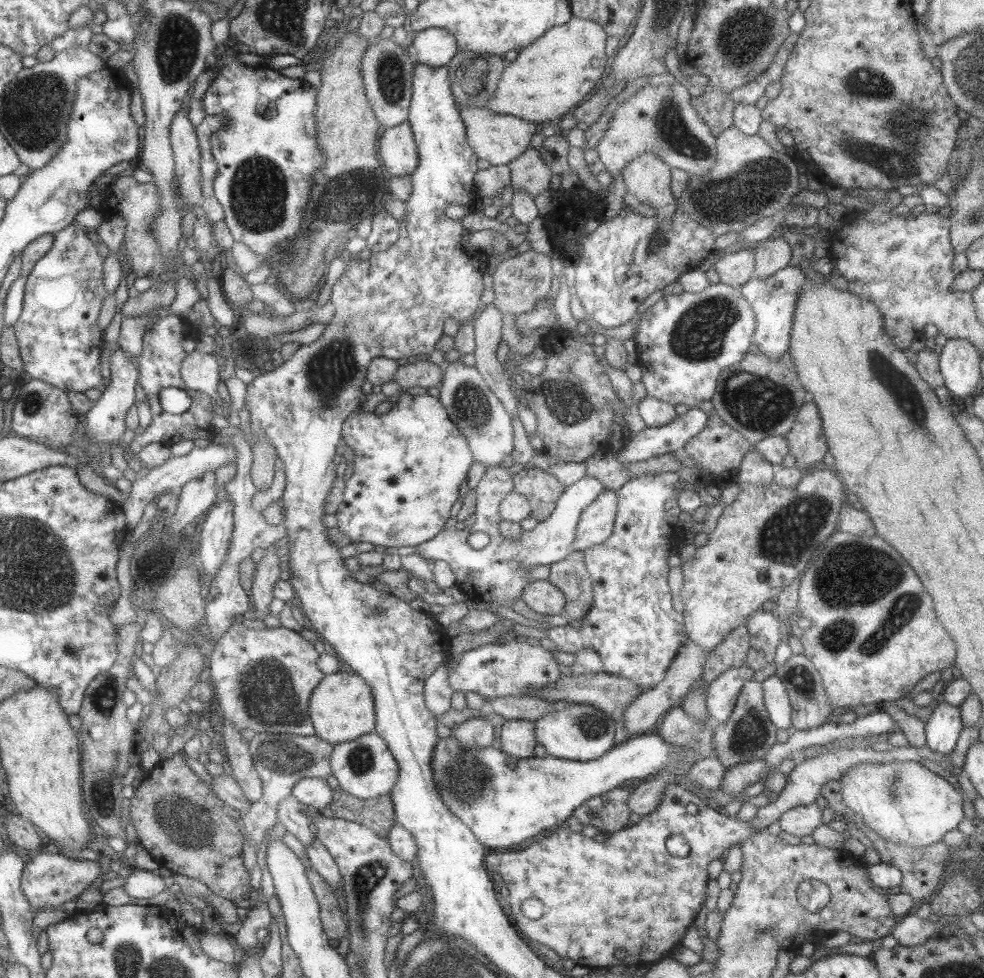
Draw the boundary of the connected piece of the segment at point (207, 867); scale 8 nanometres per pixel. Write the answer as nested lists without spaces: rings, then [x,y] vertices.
[[[177,753],[171,758],[160,760],[150,770],[131,799],[130,817],[146,851],[160,867],[176,874],[201,880],[217,895],[228,899],[245,898],[251,890],[251,872],[243,862],[242,814],[218,798],[212,786],[185,763],[184,754]]]

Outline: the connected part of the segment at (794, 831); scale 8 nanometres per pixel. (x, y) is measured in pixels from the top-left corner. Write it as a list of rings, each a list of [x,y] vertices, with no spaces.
[[[817,804],[807,806],[797,806],[796,808],[786,810],[779,817],[778,824],[781,831],[801,838],[811,835],[816,827],[822,824],[822,810],[817,808]]]

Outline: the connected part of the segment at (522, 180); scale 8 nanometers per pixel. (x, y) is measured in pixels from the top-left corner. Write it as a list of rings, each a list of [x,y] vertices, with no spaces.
[[[527,147],[506,165],[510,168],[510,186],[513,190],[527,191],[533,197],[549,192],[552,172],[534,147]]]

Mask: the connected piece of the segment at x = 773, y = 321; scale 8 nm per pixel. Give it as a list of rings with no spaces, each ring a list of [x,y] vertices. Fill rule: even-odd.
[[[787,265],[777,272],[773,272],[765,278],[757,276],[751,277],[744,285],[739,288],[742,297],[749,303],[751,311],[755,318],[755,330],[753,332],[752,345],[759,348],[759,354],[769,358],[769,360],[779,360],[781,354],[785,354],[790,348],[790,333],[793,319],[793,311],[798,299],[798,294],[801,292],[802,286],[806,283],[806,277],[799,267]]]

